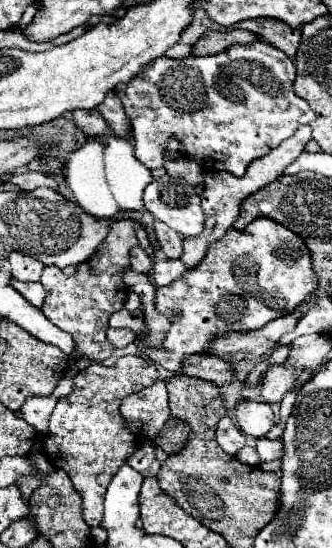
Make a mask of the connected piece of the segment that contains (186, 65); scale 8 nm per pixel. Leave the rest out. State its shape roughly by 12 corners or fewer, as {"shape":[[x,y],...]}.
{"shape":[[270,43],[116,85],[136,157],[242,177],[316,119]]}

